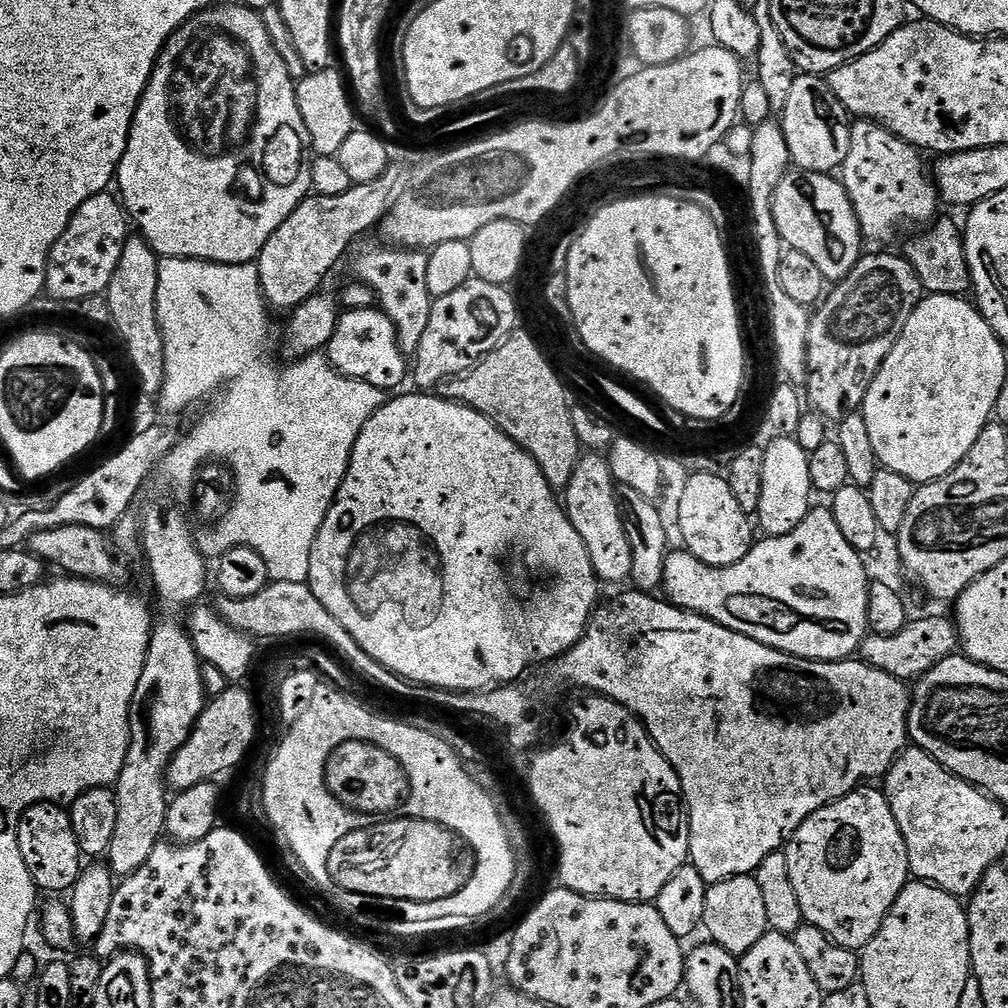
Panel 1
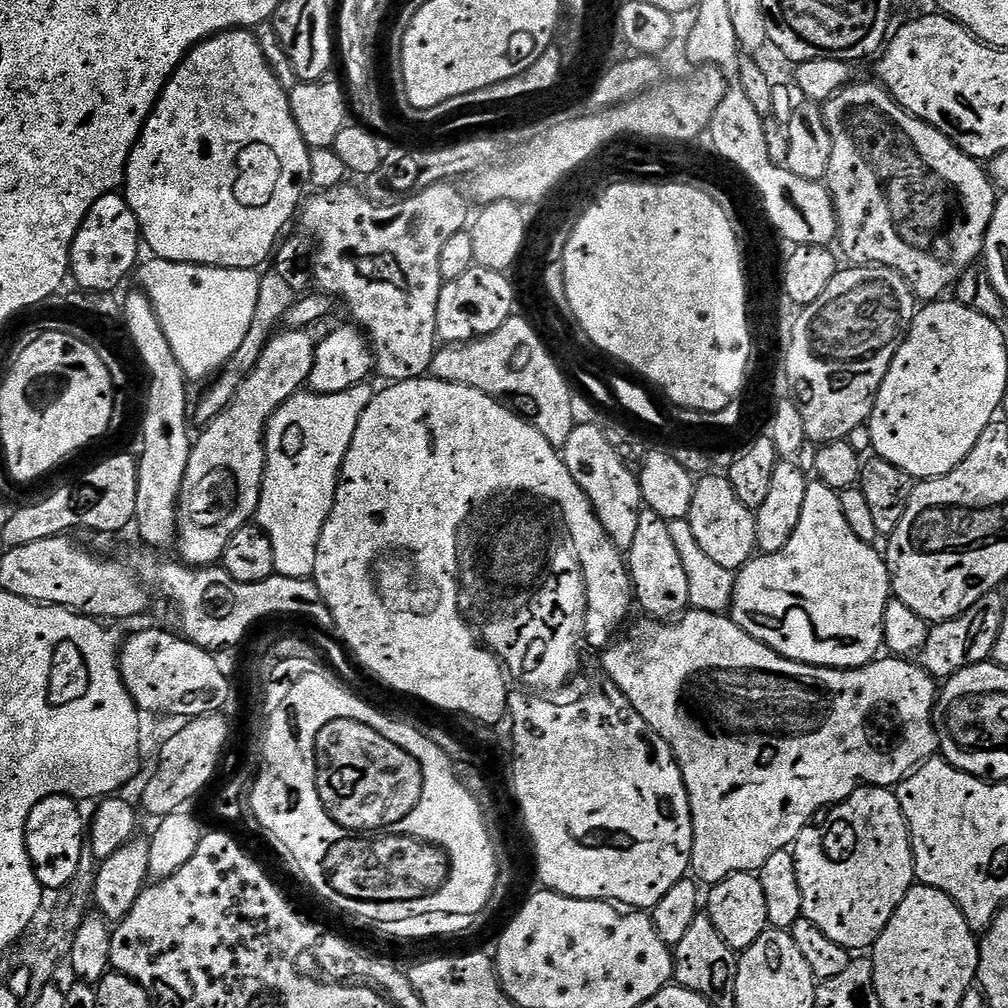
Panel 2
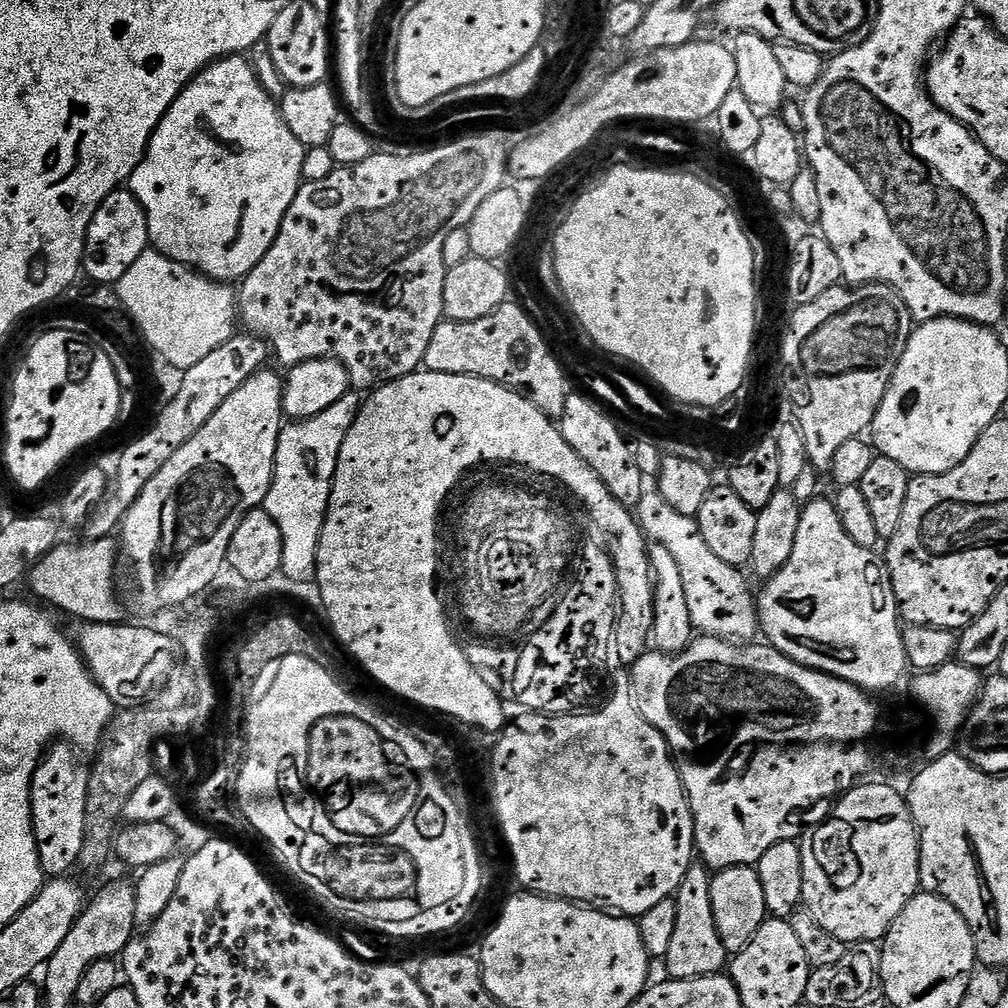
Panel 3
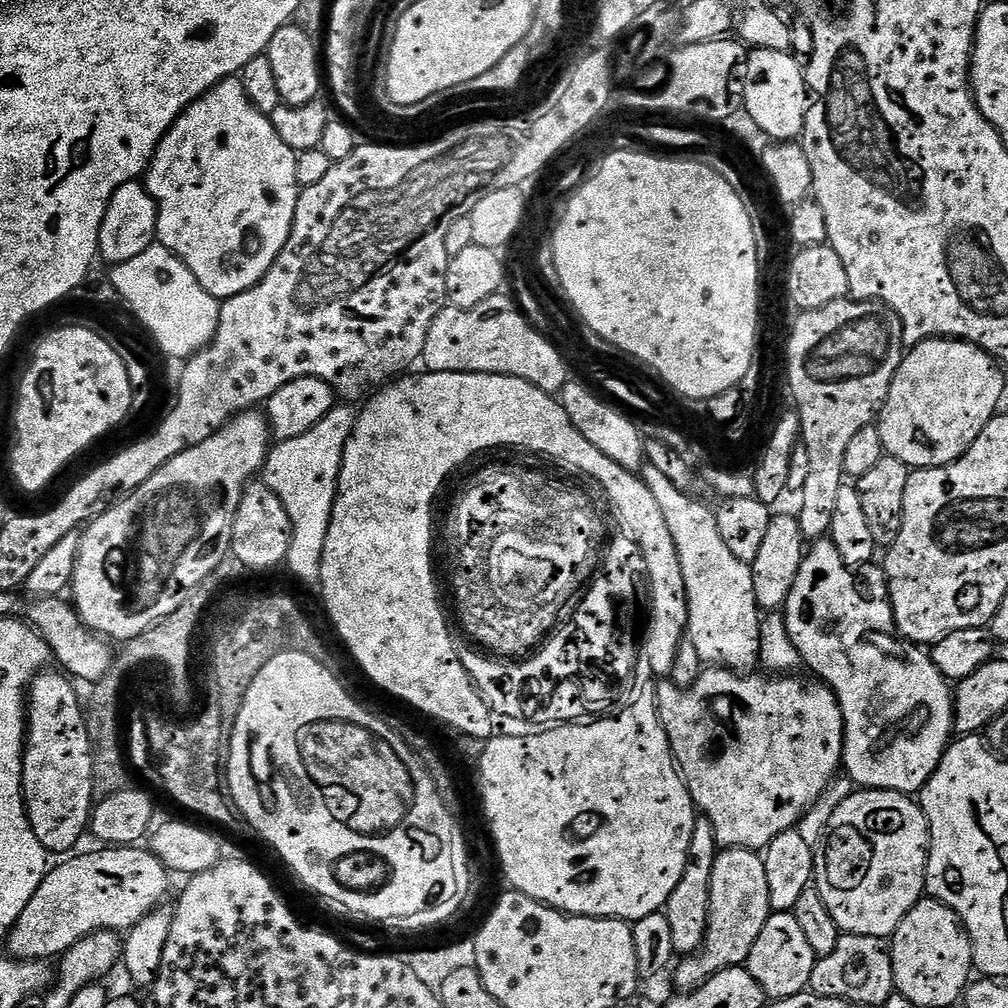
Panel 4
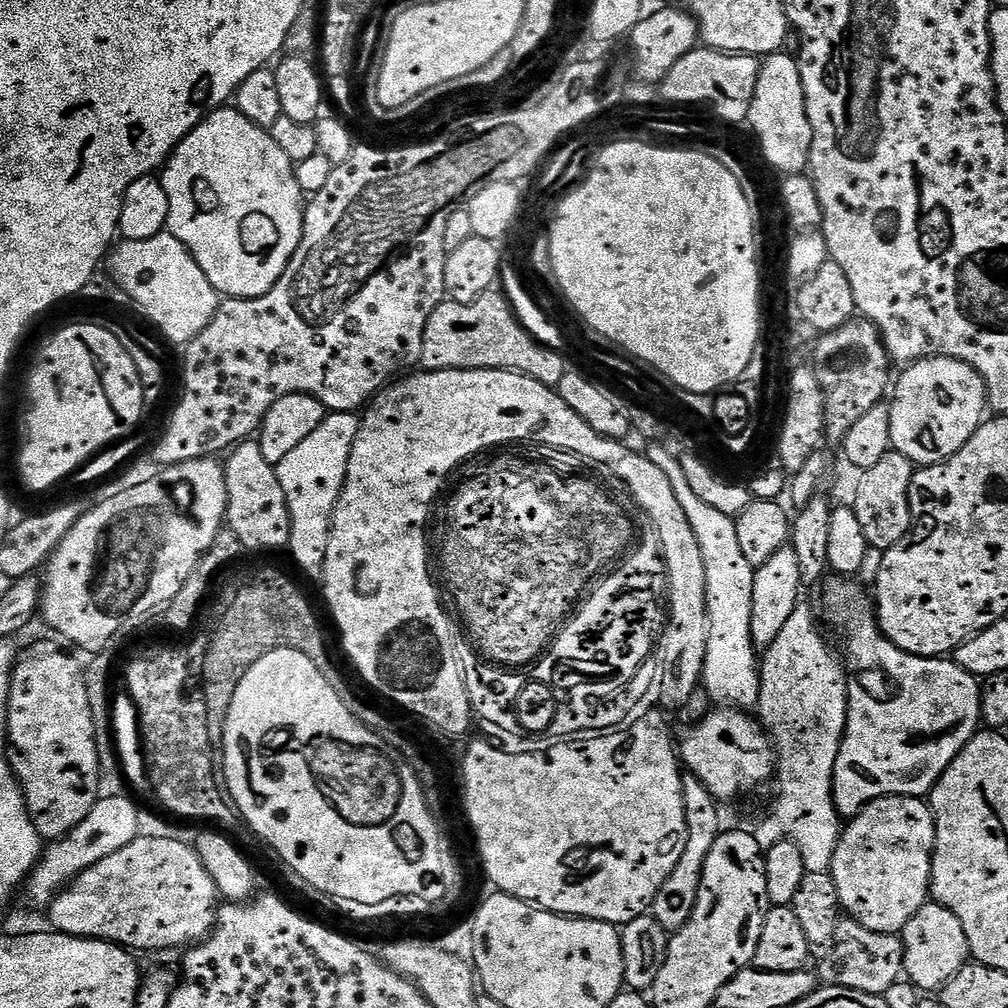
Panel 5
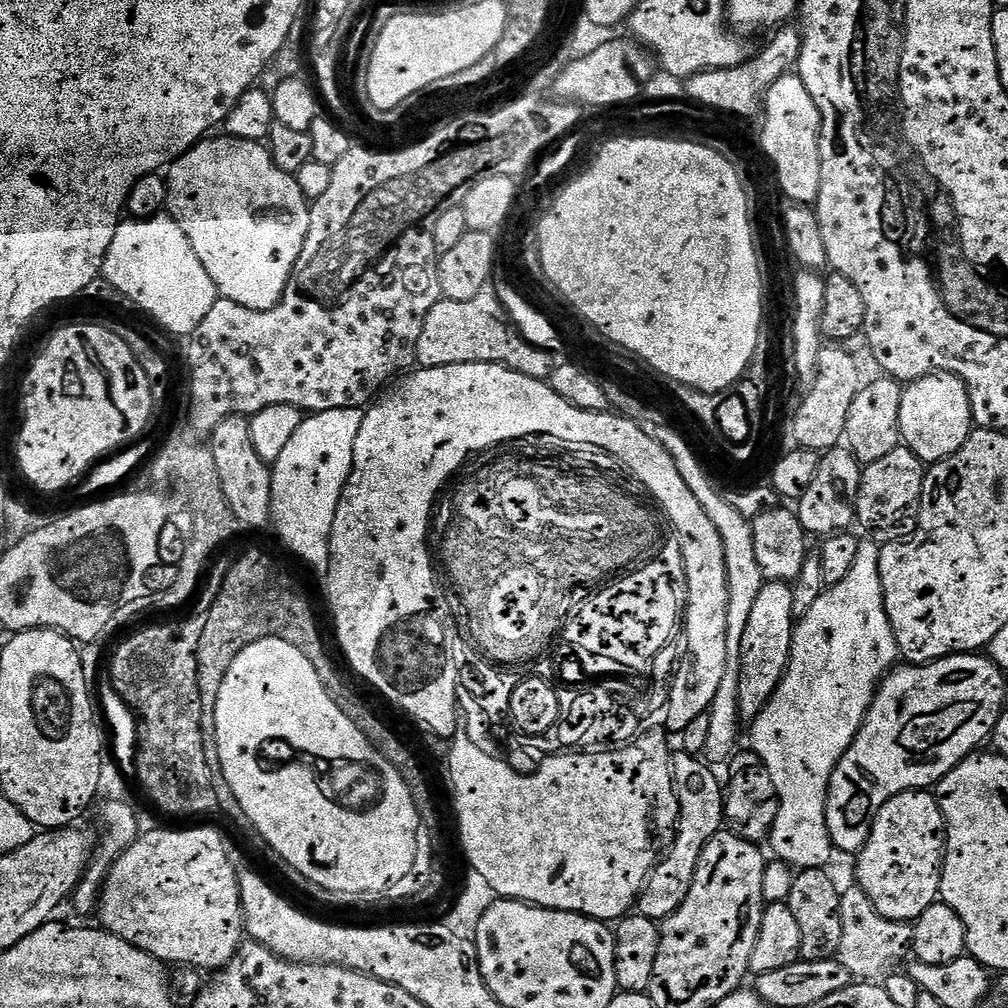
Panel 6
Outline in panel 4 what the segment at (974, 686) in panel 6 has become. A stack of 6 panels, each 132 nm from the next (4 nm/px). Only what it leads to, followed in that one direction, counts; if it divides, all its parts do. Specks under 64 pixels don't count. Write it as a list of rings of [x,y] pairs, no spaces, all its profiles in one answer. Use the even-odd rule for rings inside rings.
[[[825,538],[815,541],[805,551],[804,561],[798,570],[798,578],[794,578],[794,586],[790,586],[790,594],[786,598],[782,609],[786,630],[790,634],[790,642],[798,650],[803,667],[820,675],[819,679],[831,688],[842,706],[844,719],[844,763],[843,771],[848,771],[850,779],[861,789],[883,788],[886,792],[903,792],[905,794],[919,793],[929,778],[934,774],[938,762],[943,758],[945,750],[954,736],[954,688],[947,678],[934,666],[931,655],[921,645],[913,644],[904,639],[896,630],[892,603],[888,597],[888,578],[883,567],[875,563],[863,564],[861,568],[850,569],[846,562],[842,562],[842,554],[832,545],[831,539]]]

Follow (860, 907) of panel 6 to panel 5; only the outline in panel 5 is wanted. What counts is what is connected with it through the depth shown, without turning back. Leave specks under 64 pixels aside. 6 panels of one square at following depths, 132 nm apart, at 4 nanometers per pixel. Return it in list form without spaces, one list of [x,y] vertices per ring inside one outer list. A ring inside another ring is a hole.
[[[842,918],[838,922],[838,934],[834,950],[818,964],[818,980],[821,985],[846,990],[862,990],[862,994],[883,996],[894,982],[904,976],[904,942],[899,935],[878,934],[866,930],[857,920]]]

